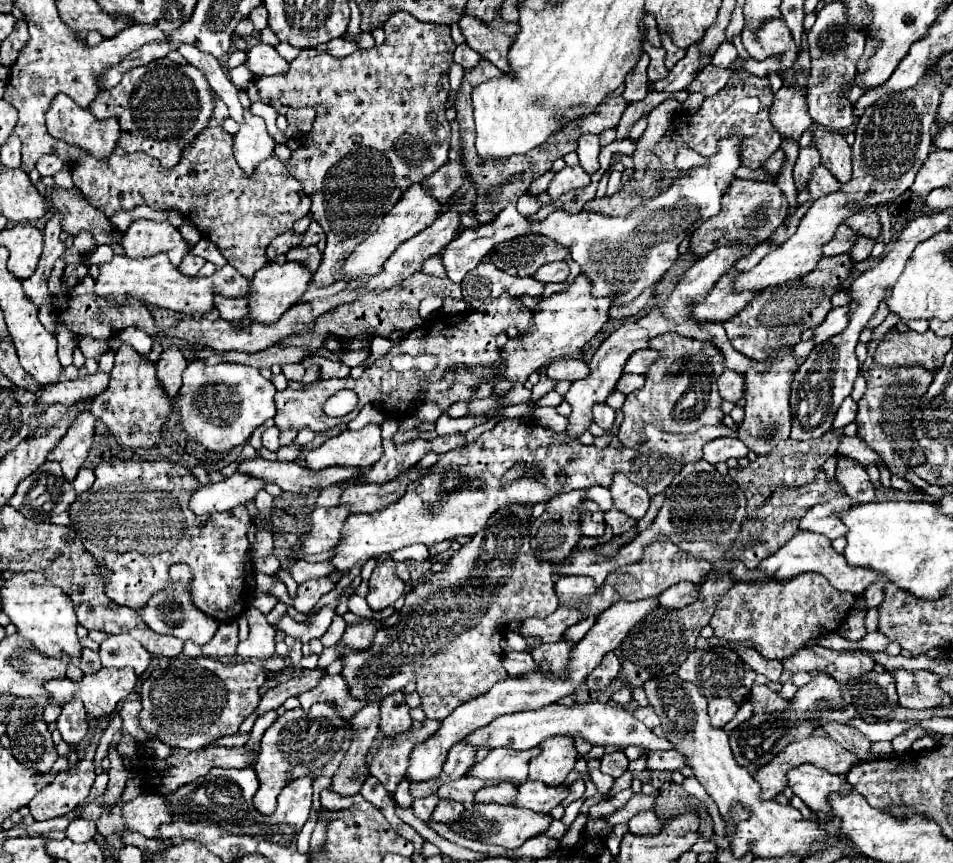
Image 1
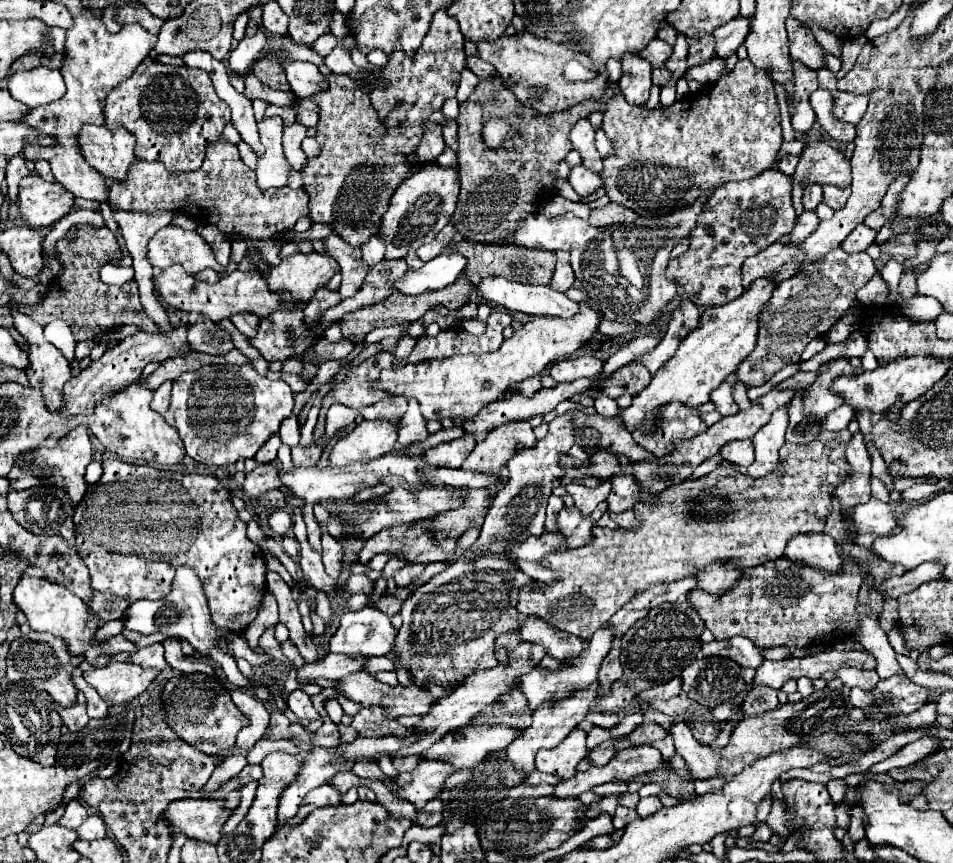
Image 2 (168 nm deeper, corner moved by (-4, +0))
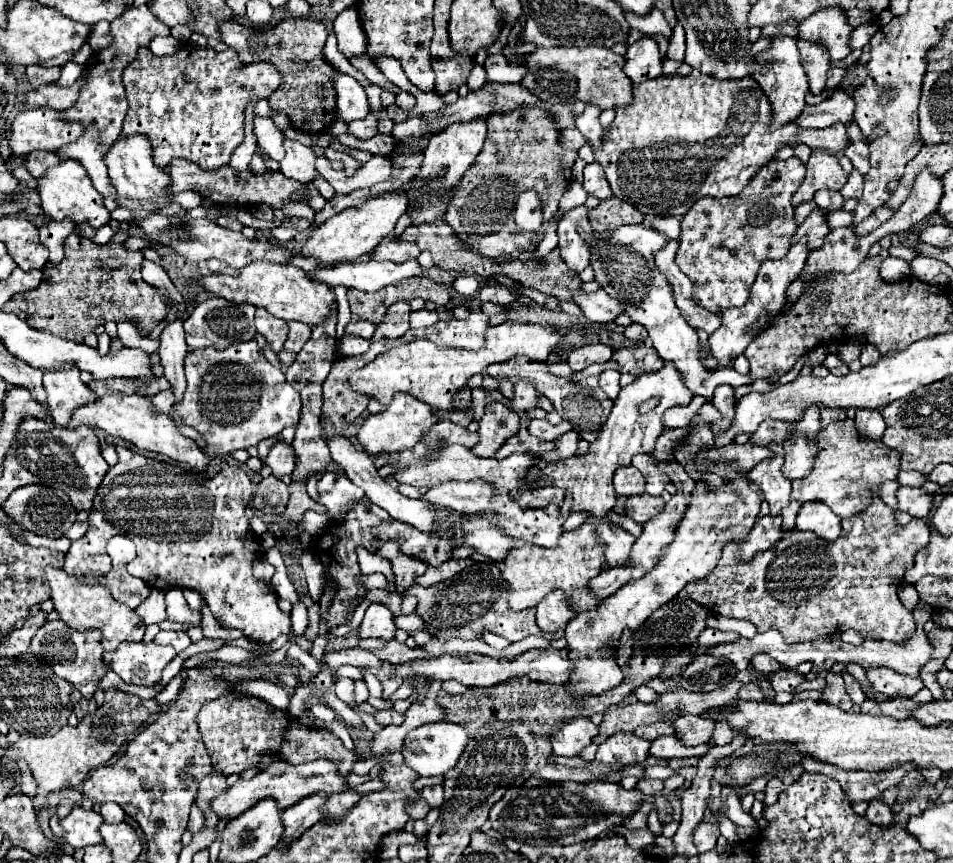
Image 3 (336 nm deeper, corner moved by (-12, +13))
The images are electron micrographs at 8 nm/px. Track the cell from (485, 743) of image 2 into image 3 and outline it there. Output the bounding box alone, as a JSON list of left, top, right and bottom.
[402,722,470,776]

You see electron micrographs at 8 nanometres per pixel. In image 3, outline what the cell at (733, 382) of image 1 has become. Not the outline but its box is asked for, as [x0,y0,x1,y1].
[712,384,736,420]

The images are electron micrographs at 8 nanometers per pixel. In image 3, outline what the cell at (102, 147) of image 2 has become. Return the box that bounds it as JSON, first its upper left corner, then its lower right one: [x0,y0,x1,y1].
[104,134,186,216]

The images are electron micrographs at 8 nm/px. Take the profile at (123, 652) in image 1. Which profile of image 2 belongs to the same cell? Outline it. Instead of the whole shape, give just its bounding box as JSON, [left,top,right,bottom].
[132,643,166,669]

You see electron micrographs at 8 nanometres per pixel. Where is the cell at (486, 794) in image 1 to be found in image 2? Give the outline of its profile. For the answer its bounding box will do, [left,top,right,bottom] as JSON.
[508,783,554,797]

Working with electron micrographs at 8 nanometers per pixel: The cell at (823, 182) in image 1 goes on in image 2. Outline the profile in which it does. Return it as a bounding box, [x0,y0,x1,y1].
[824,185,850,209]

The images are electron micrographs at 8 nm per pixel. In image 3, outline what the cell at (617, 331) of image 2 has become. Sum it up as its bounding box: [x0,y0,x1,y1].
[622,322,648,340]

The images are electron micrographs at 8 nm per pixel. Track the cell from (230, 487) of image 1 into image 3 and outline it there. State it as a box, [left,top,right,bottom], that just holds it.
[264,440,294,478]

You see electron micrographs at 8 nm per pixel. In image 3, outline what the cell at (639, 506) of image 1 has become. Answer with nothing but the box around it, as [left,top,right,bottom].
[614,466,646,496]

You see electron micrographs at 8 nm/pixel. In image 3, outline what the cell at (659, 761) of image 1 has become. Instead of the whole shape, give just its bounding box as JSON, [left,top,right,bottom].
[596,732,650,766]

